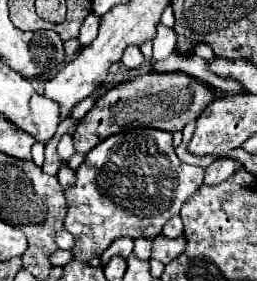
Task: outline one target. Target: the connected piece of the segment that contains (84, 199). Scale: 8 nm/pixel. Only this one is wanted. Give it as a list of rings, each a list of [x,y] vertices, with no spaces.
[[[126,130],[106,138],[100,146],[88,152],[82,166],[76,170],[76,186],[68,190],[68,214],[64,220],[64,228],[76,238],[76,246],[72,248],[74,258],[80,262],[88,262],[94,256],[100,256],[116,238],[156,238],[162,232],[162,226],[172,218],[172,214],[180,214],[182,204],[202,186],[204,170],[198,166],[184,164],[172,146],[172,134],[162,130]]]

